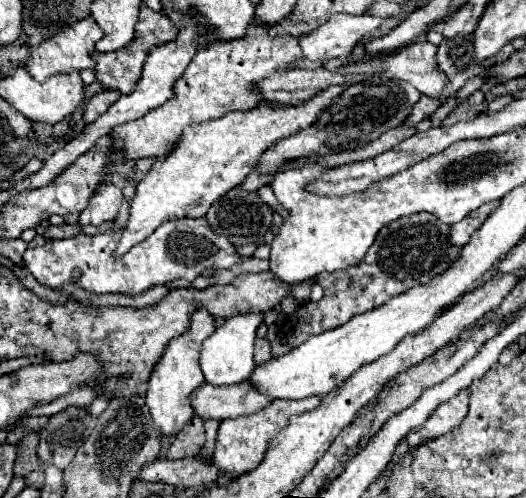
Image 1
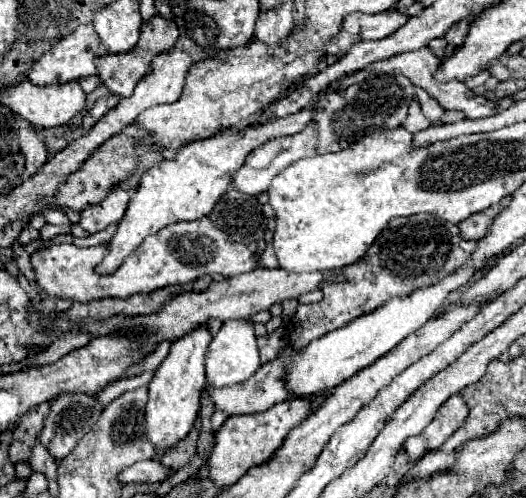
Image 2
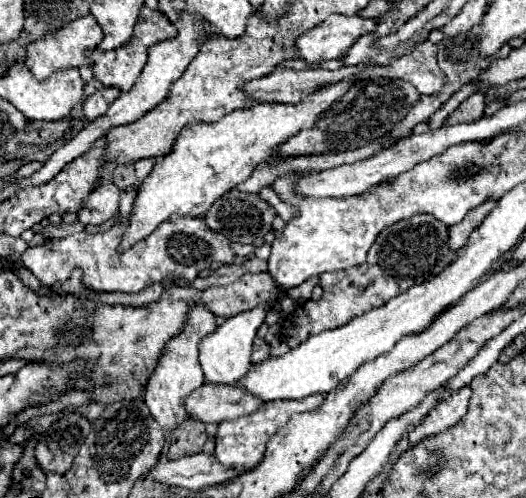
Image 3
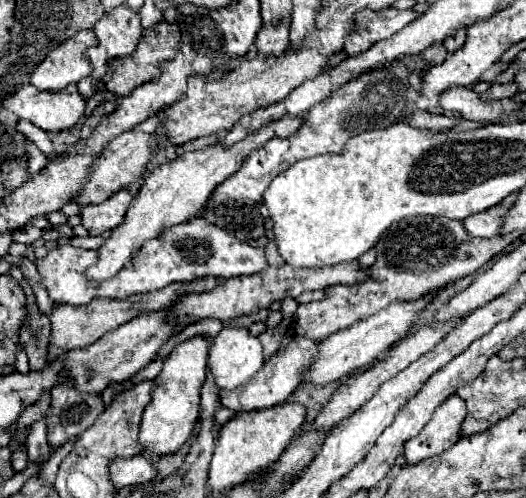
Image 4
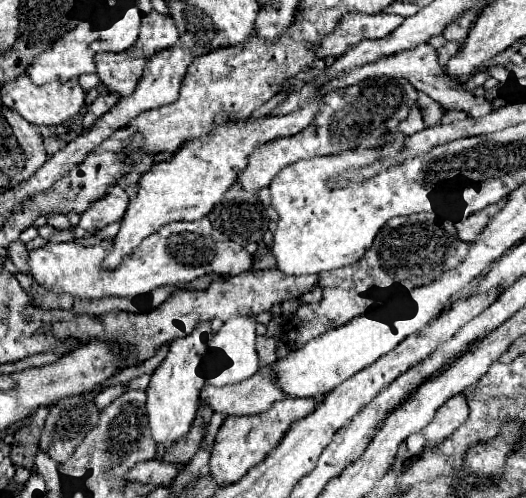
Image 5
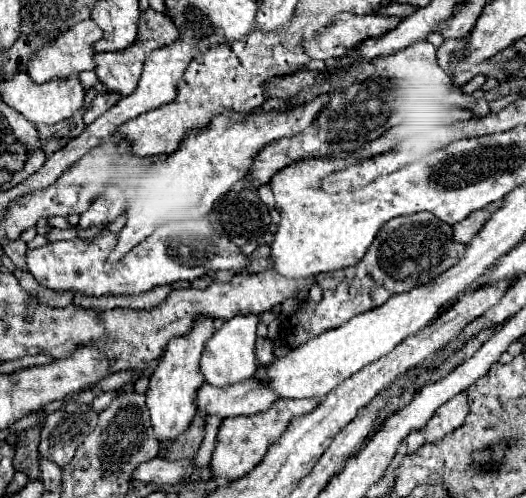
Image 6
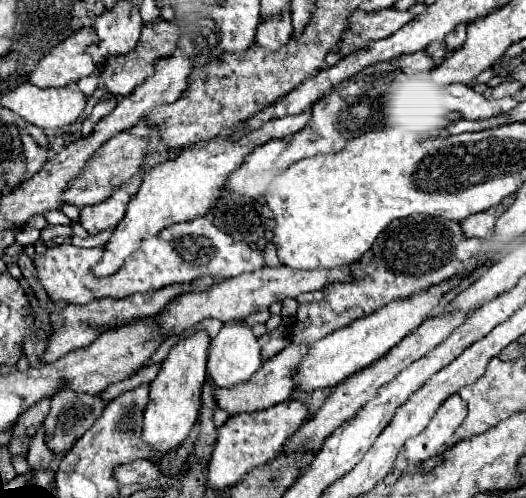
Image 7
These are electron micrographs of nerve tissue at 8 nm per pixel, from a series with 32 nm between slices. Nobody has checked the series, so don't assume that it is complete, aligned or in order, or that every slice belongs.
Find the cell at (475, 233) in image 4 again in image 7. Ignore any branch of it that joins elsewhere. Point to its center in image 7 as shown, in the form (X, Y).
(482, 226)

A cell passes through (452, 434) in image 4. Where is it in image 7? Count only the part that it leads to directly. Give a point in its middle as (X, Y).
(449, 418)

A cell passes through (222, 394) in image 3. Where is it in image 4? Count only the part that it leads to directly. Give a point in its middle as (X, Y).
(282, 375)

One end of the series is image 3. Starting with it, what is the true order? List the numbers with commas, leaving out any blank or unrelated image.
3, 1, 6, 5, 2, 7, 4

